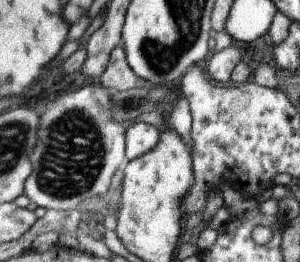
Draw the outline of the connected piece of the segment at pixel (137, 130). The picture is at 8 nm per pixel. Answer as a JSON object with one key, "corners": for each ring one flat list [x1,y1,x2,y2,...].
{"corners":[[134,121,124,126,123,141,126,160,132,160,149,151,158,140,160,130,142,121]]}

